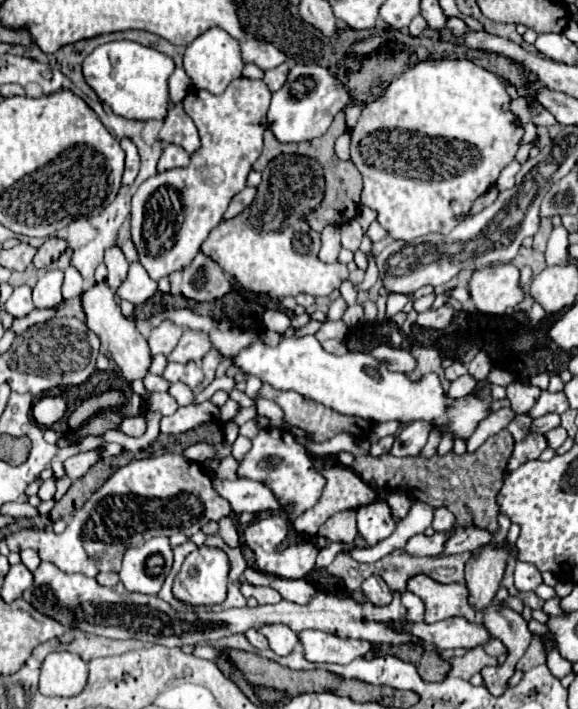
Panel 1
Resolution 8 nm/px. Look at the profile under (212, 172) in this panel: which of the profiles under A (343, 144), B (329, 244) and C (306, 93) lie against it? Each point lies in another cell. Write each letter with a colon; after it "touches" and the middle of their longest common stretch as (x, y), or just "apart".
A: apart
B: apart
C: touches (267, 110)

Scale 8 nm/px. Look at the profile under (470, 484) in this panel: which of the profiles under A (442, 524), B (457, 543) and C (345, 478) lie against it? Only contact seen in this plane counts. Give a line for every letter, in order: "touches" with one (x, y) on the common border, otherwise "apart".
A: touches (449, 511)
B: touches (478, 526)
C: touches (365, 481)

